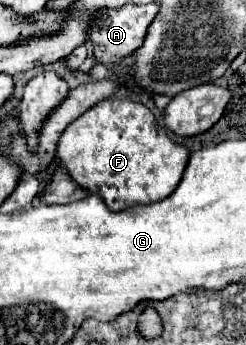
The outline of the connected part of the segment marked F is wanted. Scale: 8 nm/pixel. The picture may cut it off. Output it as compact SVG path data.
M109 98L97 102L77 120L73 120L57 144L57 158L71 178L91 194L99 194L109 210L125 210L133 204L149 204L167 198L179 184L189 160L189 150L173 142L165 130L153 126L153 114L141 102Z

